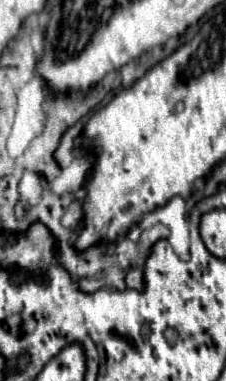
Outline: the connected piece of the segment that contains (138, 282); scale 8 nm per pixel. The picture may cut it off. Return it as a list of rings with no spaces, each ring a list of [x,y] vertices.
[[[139,267],[135,269],[129,269],[127,271],[127,277],[125,277],[125,283],[129,289],[137,289],[137,291],[143,291],[145,289],[145,281],[143,281],[143,271]]]

